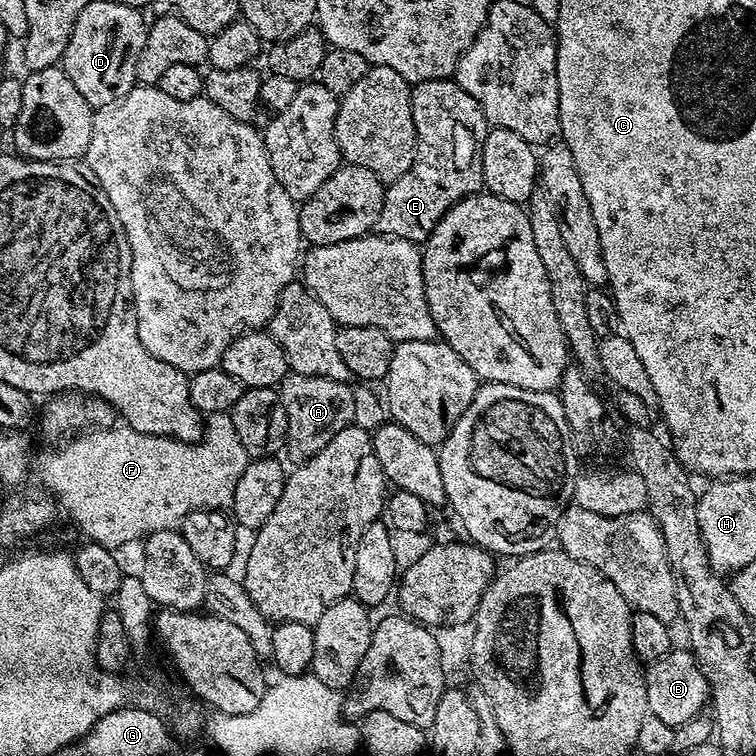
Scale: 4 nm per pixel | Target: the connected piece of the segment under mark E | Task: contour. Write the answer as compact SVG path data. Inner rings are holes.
M452 78L415 85L412 113L416 157L402 178L385 187L382 214L378 214L375 231L381 236L423 242L457 202L477 195L484 188L482 146L490 125L478 102L474 102L474 98L470 98Z

